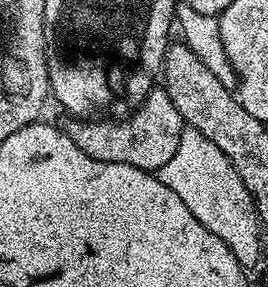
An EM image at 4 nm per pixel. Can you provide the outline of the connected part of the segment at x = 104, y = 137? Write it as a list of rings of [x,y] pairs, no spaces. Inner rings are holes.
[[[154,87],[148,92],[143,101],[131,110],[132,117],[125,121],[104,121],[101,125],[96,125],[92,129],[92,145],[87,146],[87,151],[91,157],[106,163],[126,163],[130,167],[147,169],[149,171],[159,171],[178,151],[178,139],[186,128],[185,121],[178,113],[178,108],[174,107],[170,95],[163,87]]]

